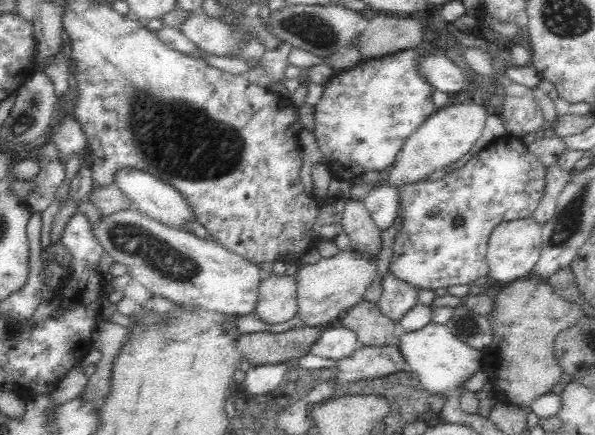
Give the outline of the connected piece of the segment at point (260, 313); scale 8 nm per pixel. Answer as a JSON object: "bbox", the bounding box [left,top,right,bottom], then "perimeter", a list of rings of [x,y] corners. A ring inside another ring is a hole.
{"bbox":[252,276,298,324],"perimeter":[[[291,276],[263,277],[252,312],[266,324],[288,321],[298,311],[297,281]]]}

